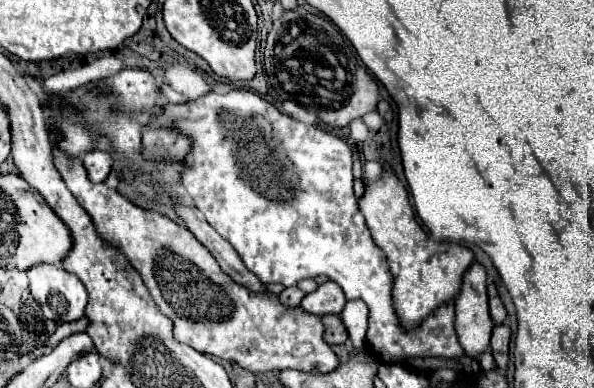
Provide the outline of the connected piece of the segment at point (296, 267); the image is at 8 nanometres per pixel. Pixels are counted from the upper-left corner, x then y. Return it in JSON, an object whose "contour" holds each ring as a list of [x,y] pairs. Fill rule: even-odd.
{"contour":[[[231,89],[227,93],[211,91],[181,105],[165,103],[161,113],[149,121],[149,127],[171,127],[179,135],[191,139],[189,157],[183,159],[181,183],[207,223],[233,245],[245,267],[263,283],[283,283],[287,287],[297,285],[297,281],[307,277],[327,275],[343,289],[347,299],[361,299],[367,303],[367,341],[375,357],[383,363],[401,365],[405,357],[453,359],[463,355],[453,329],[453,303],[441,305],[433,317],[427,317],[419,329],[413,329],[411,333],[403,331],[397,323],[391,299],[393,277],[383,251],[371,239],[353,195],[353,151],[343,139],[321,127],[295,121],[247,89]]]}

